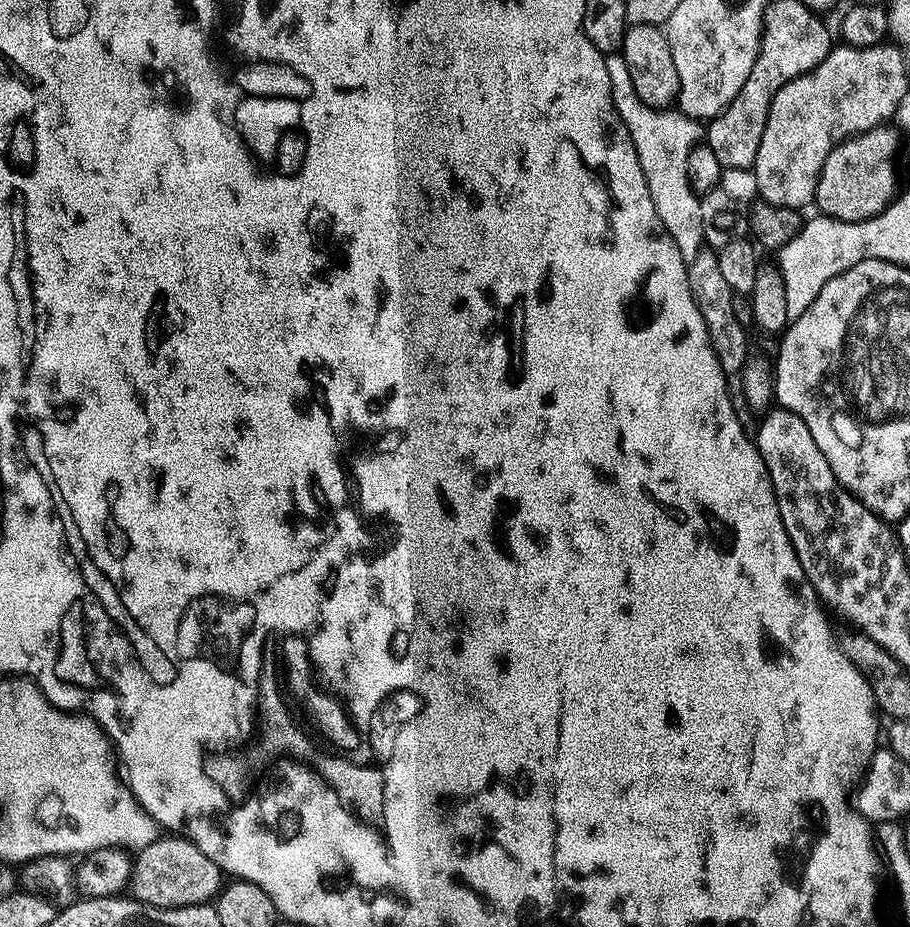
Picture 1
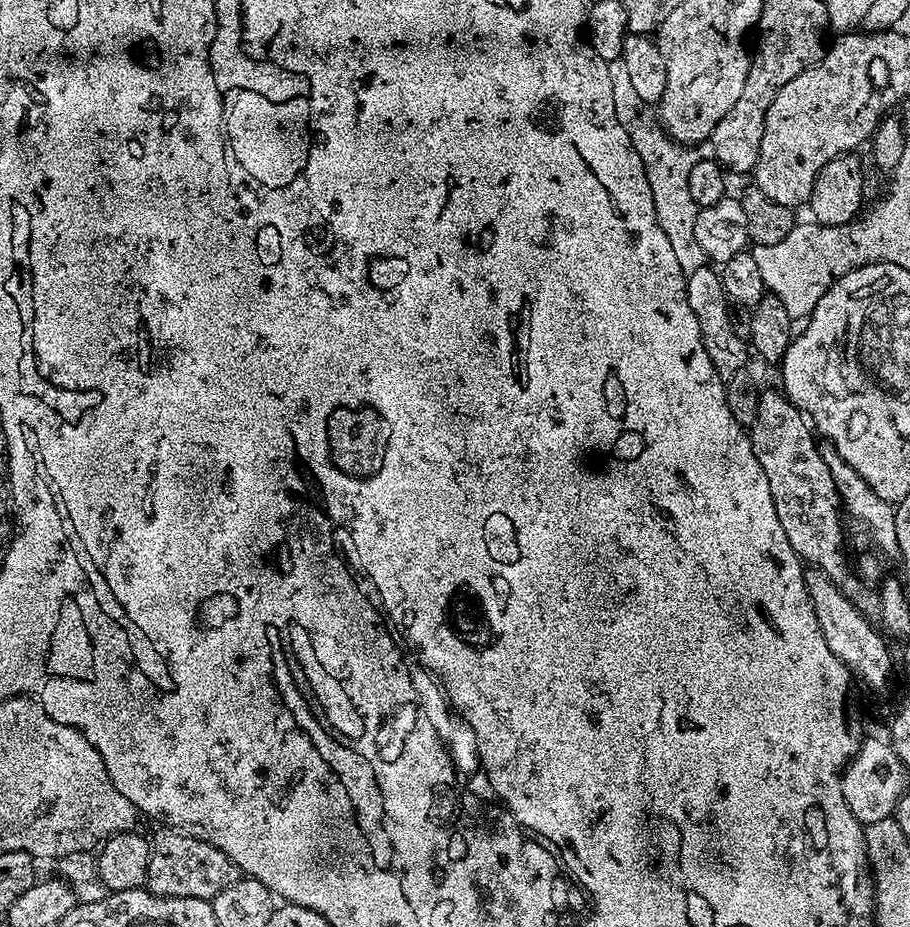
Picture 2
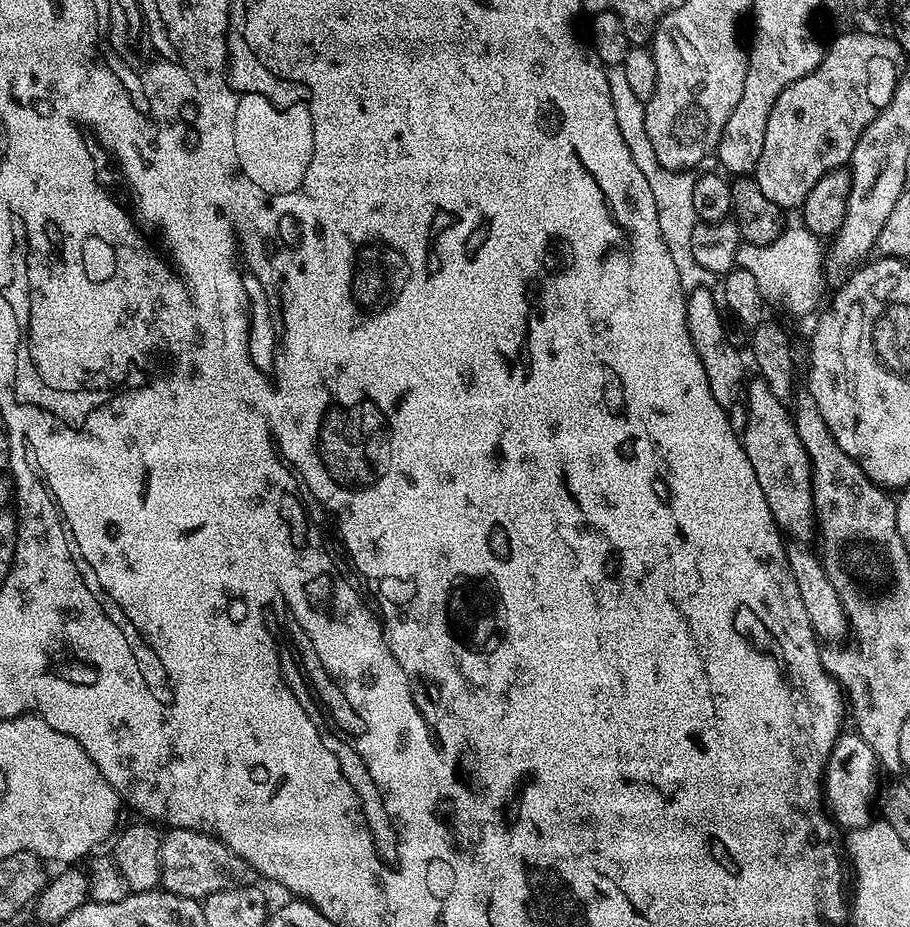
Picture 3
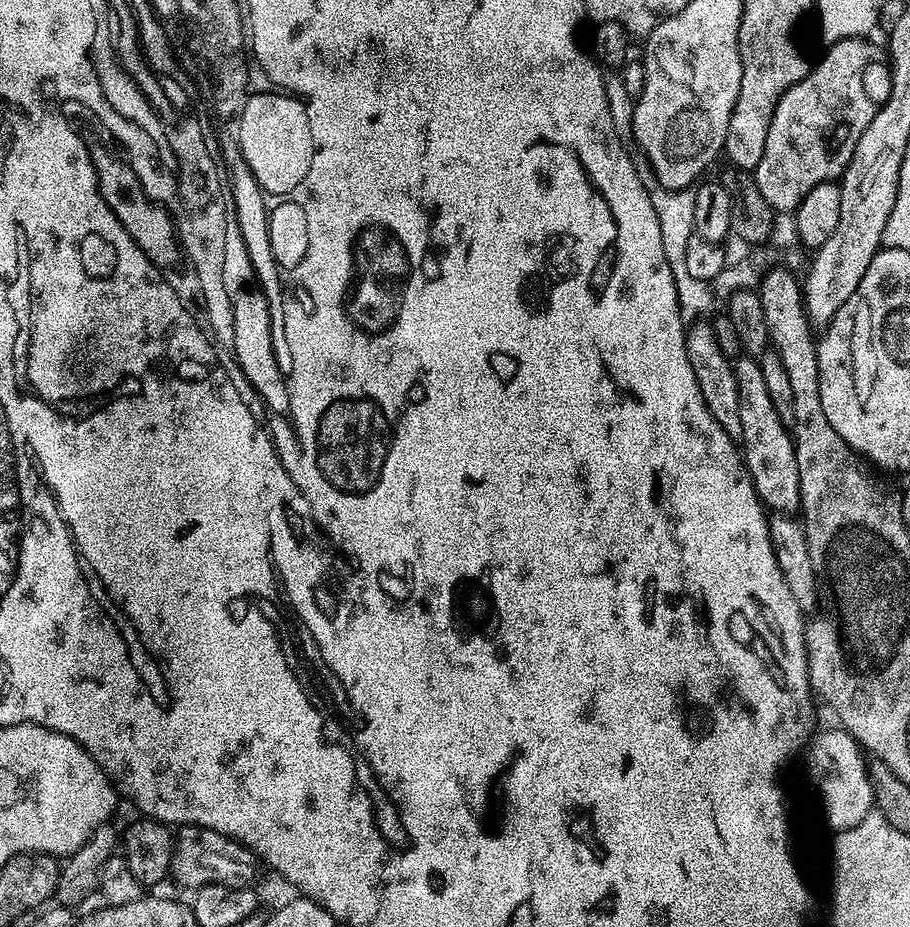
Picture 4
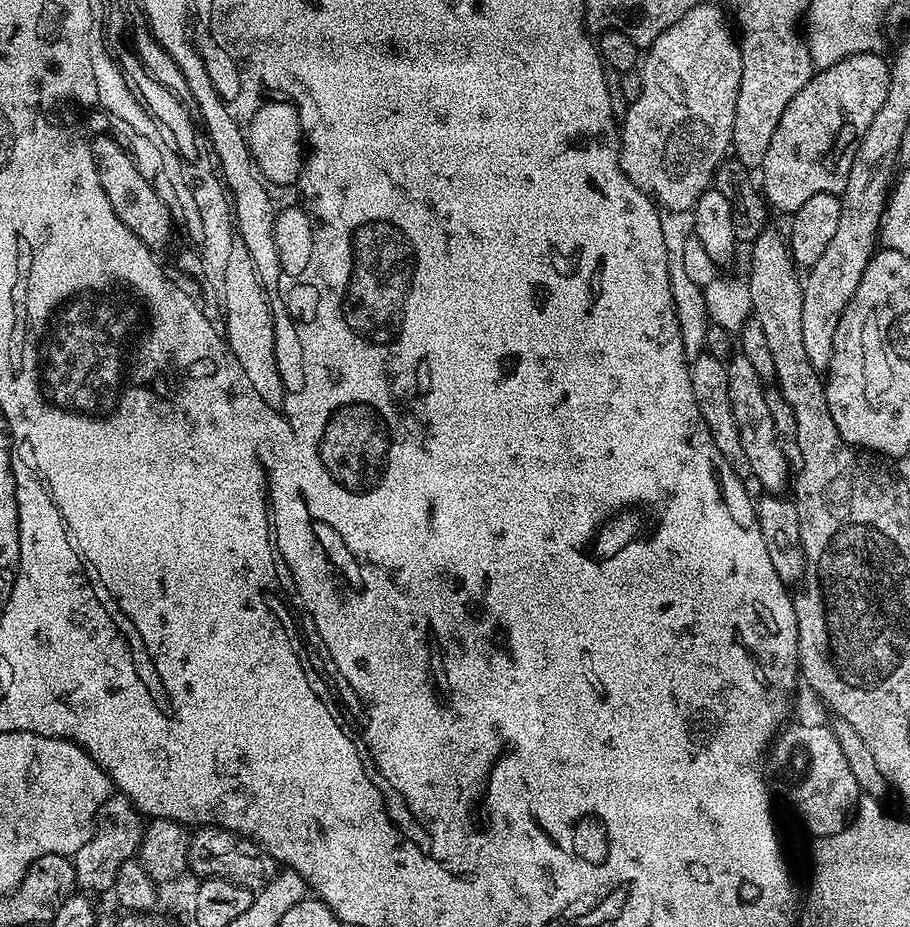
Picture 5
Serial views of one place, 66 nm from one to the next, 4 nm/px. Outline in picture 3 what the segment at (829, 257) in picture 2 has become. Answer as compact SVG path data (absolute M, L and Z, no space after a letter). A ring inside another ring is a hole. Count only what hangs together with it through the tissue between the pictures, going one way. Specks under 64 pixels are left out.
M788 226L777 240L770 242L770 246L741 243L736 262L739 267L754 274L765 297L772 299L773 296L774 299L781 300L794 315L804 316L807 312L815 313L825 299L826 248L820 244L823 244L821 237L815 236L809 228Z

